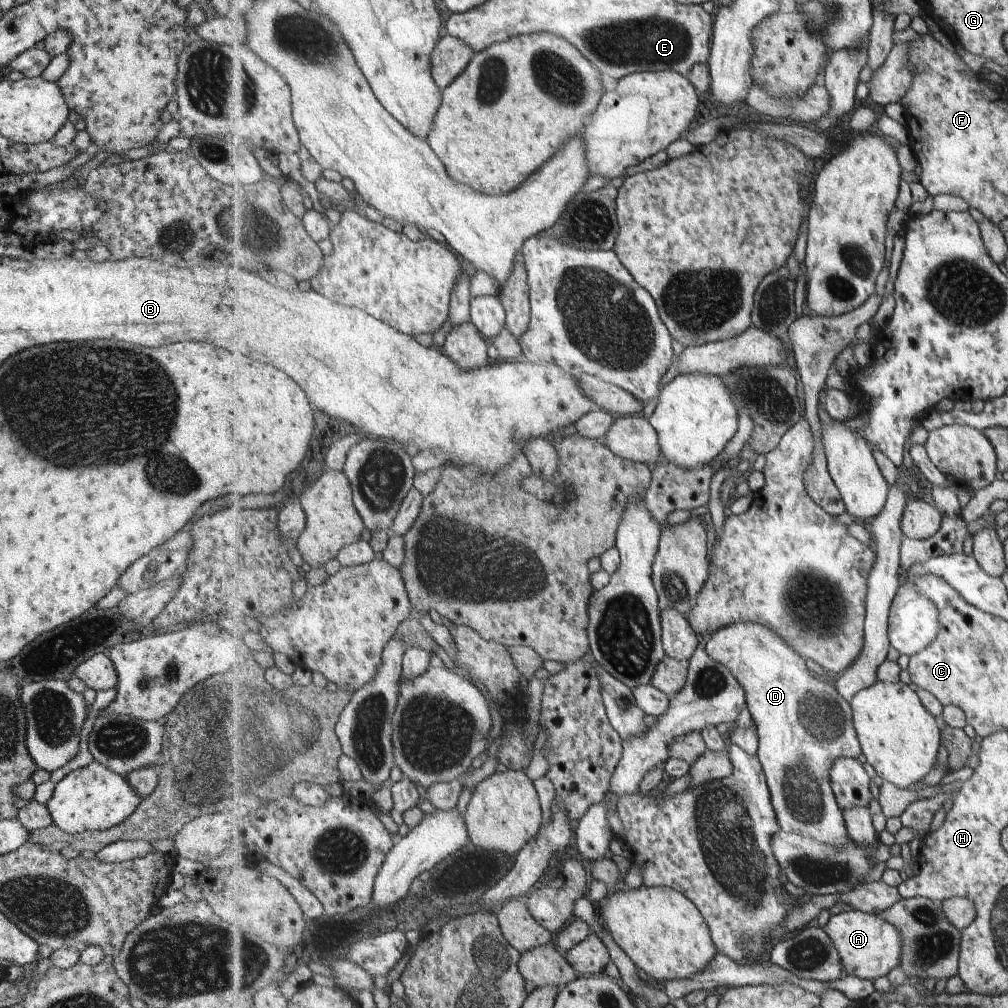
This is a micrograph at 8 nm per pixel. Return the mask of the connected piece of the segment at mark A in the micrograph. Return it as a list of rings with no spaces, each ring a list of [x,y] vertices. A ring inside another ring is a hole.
[[[852,908],[850,911],[831,916],[823,930],[825,930],[834,947],[838,950],[840,962],[843,966],[843,976],[853,975],[874,981],[877,978],[881,978],[881,976],[887,977],[894,968],[900,966],[902,959],[902,938],[900,932],[896,926],[883,920],[875,913],[866,913],[861,909]]]

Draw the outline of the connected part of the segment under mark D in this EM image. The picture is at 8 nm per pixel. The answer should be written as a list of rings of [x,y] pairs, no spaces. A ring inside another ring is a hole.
[[[735,623],[719,629],[708,639],[707,654],[724,664],[744,686],[748,709],[758,730],[758,752],[770,786],[772,805],[778,823],[786,832],[802,834],[838,849],[855,844],[850,837],[846,818],[838,805],[830,783],[831,765],[841,757],[855,758],[862,746],[854,725],[851,703],[839,694],[836,687],[813,678],[805,659],[799,656],[776,631],[759,623]]]

